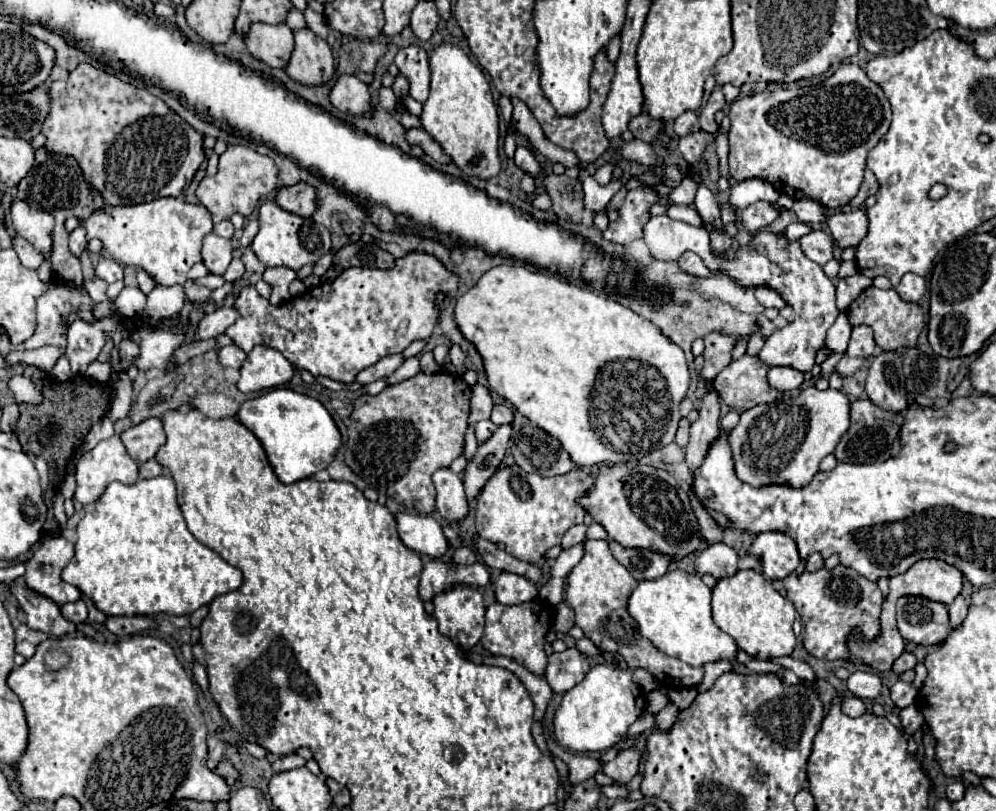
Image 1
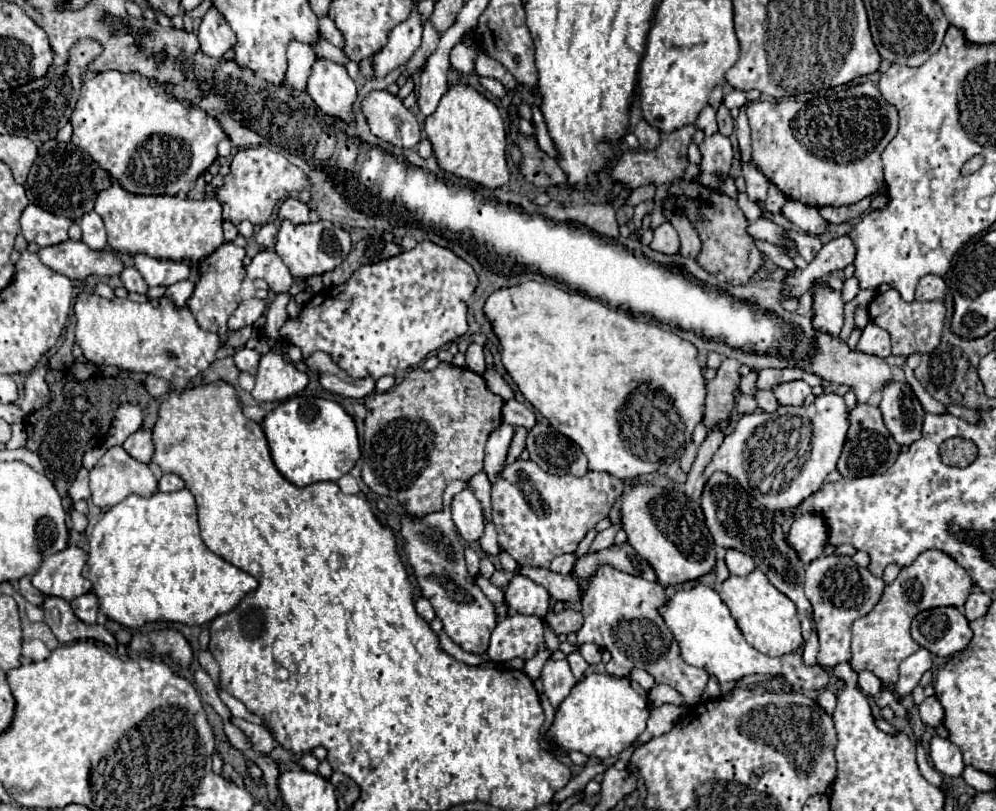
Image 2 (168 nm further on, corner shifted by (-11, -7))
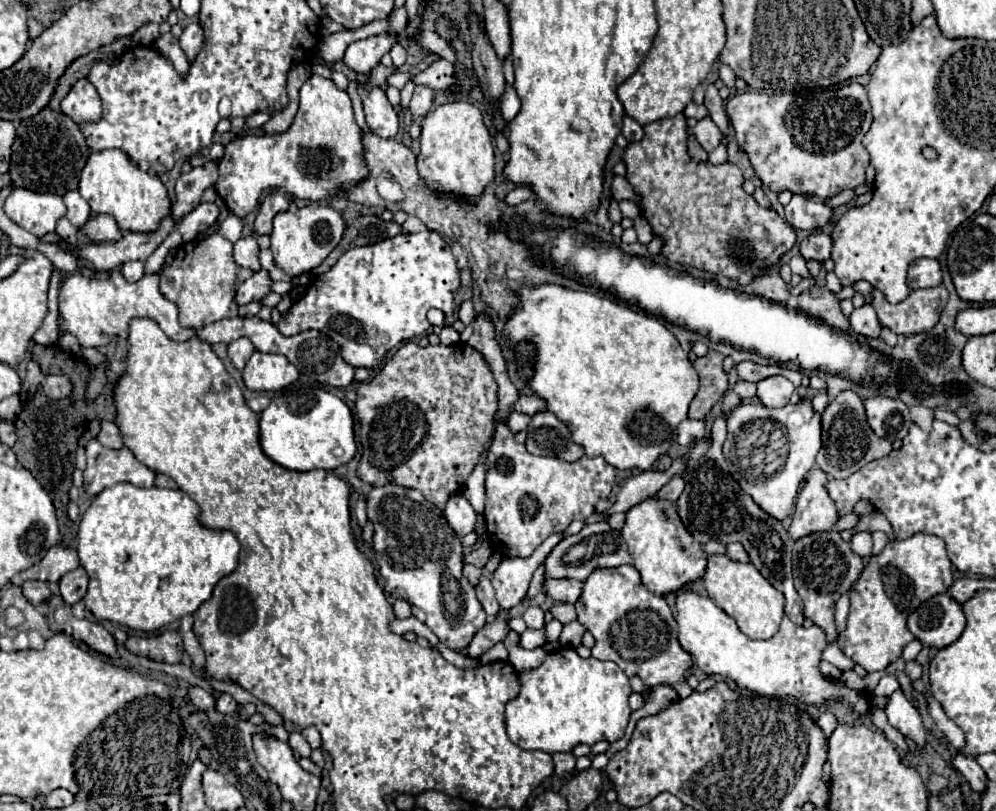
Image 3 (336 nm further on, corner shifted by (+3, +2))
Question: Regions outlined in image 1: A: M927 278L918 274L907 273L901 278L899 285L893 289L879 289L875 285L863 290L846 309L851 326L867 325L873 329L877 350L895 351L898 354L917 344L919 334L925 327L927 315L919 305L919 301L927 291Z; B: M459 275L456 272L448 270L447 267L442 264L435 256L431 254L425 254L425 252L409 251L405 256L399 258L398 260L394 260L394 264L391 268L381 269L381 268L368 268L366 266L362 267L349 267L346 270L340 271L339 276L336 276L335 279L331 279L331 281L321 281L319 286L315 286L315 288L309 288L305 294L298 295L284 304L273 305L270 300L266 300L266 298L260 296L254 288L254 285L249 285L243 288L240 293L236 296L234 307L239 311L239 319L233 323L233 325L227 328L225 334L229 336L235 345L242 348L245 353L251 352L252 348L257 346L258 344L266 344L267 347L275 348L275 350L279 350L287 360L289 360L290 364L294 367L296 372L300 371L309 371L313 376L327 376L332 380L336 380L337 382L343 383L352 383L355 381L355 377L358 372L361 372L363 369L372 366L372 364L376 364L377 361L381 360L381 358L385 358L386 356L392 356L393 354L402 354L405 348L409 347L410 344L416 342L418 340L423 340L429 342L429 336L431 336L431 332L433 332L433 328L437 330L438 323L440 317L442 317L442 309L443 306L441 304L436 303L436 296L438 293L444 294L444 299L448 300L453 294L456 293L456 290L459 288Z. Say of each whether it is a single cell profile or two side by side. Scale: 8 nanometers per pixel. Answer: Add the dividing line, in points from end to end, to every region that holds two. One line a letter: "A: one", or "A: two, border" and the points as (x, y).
A: two, border (893, 289), (902, 299), (918, 303)
B: one

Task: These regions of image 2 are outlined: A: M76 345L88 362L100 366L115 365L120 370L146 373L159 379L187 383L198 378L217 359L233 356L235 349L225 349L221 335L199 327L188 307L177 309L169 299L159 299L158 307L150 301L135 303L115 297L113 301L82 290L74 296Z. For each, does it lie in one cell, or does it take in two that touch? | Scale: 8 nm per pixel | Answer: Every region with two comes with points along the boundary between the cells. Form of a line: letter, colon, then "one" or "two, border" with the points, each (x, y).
A: one

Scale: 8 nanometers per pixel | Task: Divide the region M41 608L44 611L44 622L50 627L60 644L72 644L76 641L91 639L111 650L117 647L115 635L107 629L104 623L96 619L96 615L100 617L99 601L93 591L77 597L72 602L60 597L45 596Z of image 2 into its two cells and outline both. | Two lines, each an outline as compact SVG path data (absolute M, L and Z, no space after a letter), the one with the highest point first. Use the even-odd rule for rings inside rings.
M93 591L74 599L71 602L71 609L74 615L87 625L99 623L99 619L96 619L96 615L100 617L99 601Z
M45 596L41 608L44 622L50 627L60 644L72 644L76 641L91 639L111 650L117 647L117 639L104 623L87 625L74 615L71 602L60 597Z

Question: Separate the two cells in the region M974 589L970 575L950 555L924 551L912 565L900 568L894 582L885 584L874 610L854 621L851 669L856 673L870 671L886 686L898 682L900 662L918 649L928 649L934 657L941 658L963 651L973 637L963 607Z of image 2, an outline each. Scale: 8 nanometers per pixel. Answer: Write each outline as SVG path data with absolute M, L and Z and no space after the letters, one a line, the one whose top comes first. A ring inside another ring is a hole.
M937 550L924 551L912 565L900 568L894 582L885 584L874 610L854 621L851 627L851 669L856 673L874 673L883 686L898 682L900 662L921 649L910 633L912 618L920 611L936 607L951 606L963 610L974 589L970 575L950 555Z
M951 606L920 611L912 618L910 633L921 648L941 658L963 651L973 637L963 610Z

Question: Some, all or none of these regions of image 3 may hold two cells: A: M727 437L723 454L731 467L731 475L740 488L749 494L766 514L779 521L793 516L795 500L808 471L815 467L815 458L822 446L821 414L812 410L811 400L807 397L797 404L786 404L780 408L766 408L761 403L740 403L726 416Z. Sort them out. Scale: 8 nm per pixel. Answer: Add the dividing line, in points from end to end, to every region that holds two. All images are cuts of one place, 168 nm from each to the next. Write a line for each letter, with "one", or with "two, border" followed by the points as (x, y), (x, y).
A: one

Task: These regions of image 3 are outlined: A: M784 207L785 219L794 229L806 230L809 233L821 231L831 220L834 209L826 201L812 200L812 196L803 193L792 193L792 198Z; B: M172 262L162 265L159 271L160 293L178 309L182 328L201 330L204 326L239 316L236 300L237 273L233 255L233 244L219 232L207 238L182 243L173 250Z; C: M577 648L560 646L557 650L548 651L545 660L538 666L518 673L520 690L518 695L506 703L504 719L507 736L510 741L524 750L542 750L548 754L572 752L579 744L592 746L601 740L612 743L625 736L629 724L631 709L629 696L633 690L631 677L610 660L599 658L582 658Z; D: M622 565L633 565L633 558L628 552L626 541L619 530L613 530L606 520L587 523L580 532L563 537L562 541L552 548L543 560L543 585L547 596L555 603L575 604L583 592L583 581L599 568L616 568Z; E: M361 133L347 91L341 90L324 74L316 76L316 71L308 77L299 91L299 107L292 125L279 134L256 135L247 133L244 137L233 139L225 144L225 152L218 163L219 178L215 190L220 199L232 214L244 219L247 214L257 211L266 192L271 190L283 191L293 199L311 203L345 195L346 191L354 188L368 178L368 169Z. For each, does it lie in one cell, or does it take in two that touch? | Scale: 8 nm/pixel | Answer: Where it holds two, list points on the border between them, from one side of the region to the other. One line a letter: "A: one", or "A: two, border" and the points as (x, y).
A: one
B: one
C: one
D: two, border (582, 581), (569, 577), (551, 578), (544, 586)
E: one

